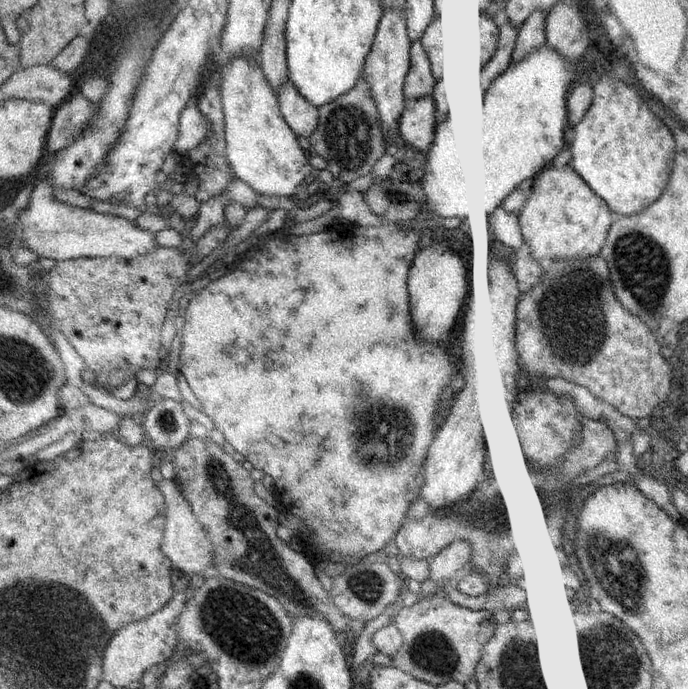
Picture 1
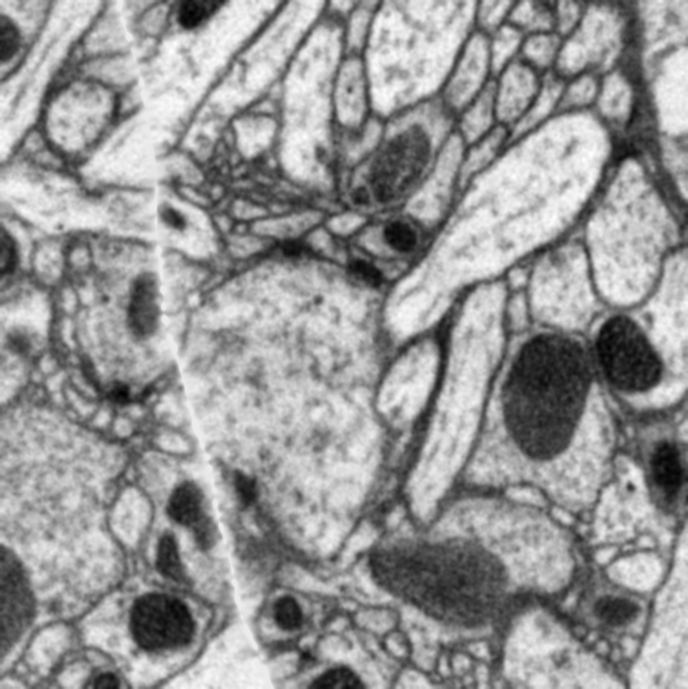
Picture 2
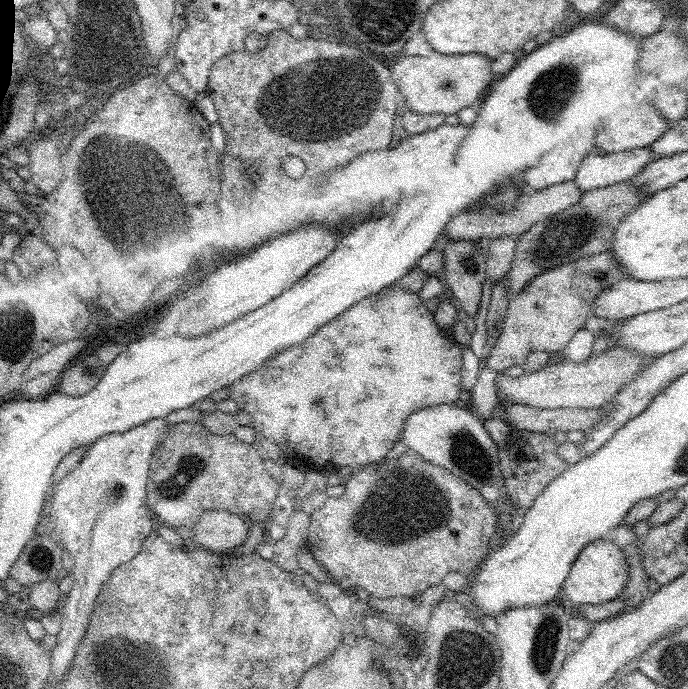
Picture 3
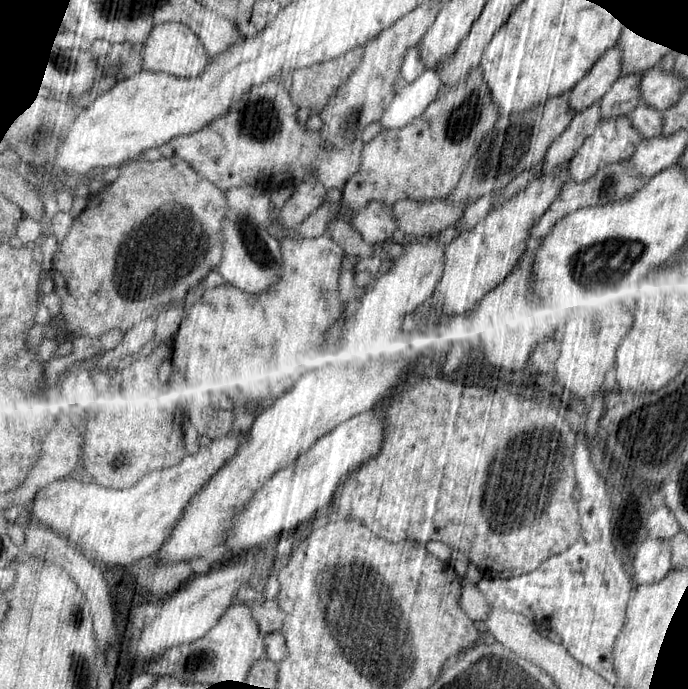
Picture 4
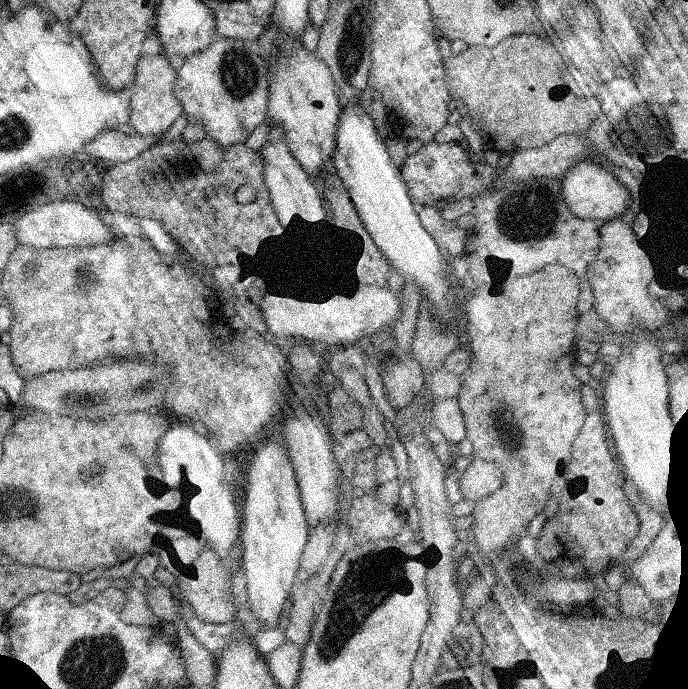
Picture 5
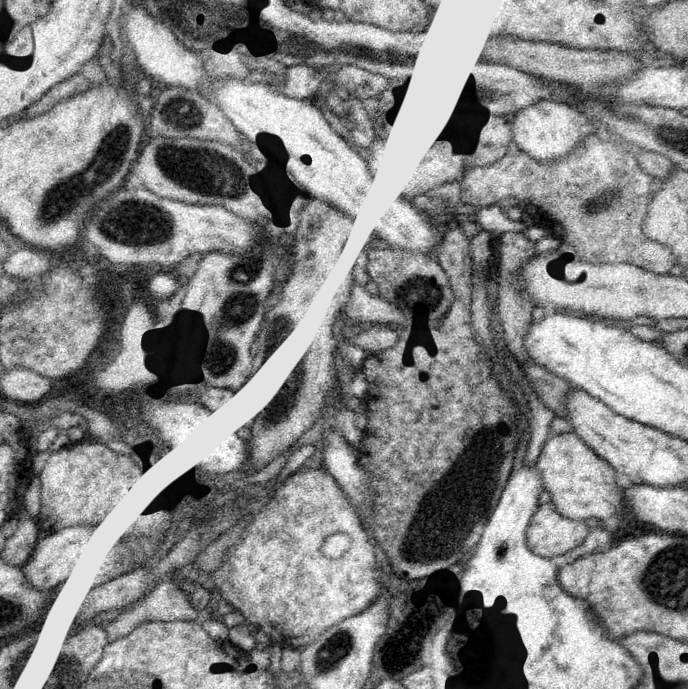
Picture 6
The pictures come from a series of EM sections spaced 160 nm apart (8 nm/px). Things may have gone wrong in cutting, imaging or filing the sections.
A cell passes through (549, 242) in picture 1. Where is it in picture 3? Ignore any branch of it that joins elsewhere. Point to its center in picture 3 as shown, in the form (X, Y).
(446, 83)

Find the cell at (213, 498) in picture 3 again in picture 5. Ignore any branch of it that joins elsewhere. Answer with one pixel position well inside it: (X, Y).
(366, 519)

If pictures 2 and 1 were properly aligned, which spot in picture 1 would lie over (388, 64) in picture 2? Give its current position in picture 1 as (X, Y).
(314, 33)

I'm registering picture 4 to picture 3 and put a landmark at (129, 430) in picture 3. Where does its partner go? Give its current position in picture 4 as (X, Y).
(155, 524)

